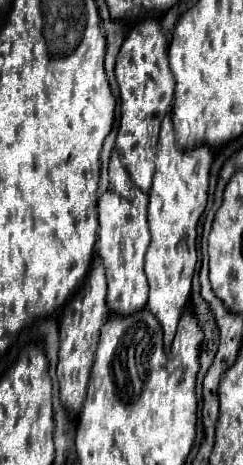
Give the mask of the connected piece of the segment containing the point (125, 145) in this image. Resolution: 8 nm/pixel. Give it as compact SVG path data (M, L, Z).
M155 18L139 20L129 36L125 38L115 64L115 78L121 92L121 122L115 148L121 152L121 162L125 164L133 182L149 192L155 174L157 138L159 126L173 104L173 72L167 58L167 38L161 32L161 24Z

